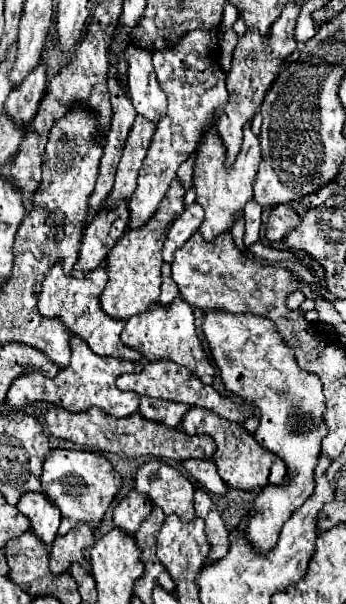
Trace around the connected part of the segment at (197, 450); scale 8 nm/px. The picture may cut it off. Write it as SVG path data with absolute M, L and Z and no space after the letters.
M58 407L48 409L46 413L46 429L50 435L58 439L72 441L76 445L84 445L88 449L96 449L100 453L114 453L120 457L138 457L138 455L154 455L154 457L168 457L174 461L186 459L212 459L216 445L210 435L186 435L182 429L170 429L162 423L152 423L142 419L140 413L132 413L128 417L110 417L104 411L88 409L82 413L62 411Z

